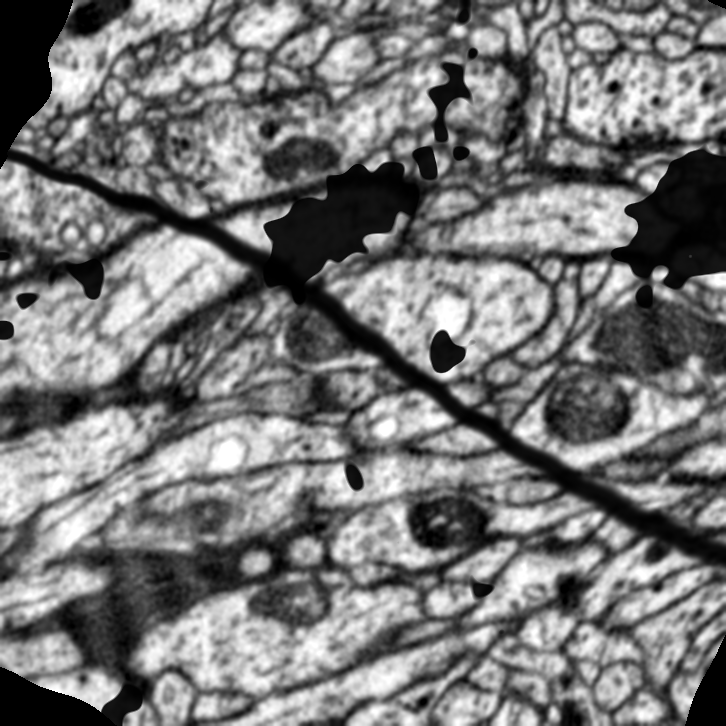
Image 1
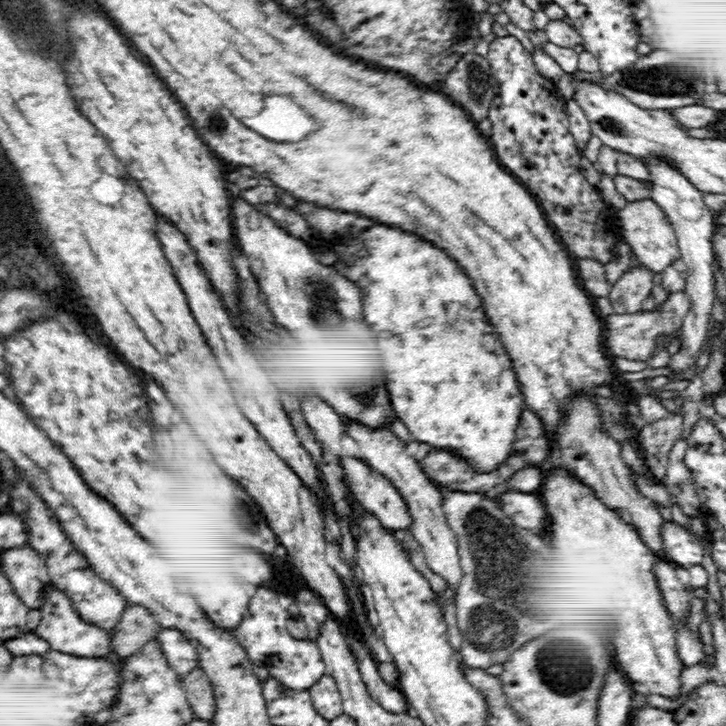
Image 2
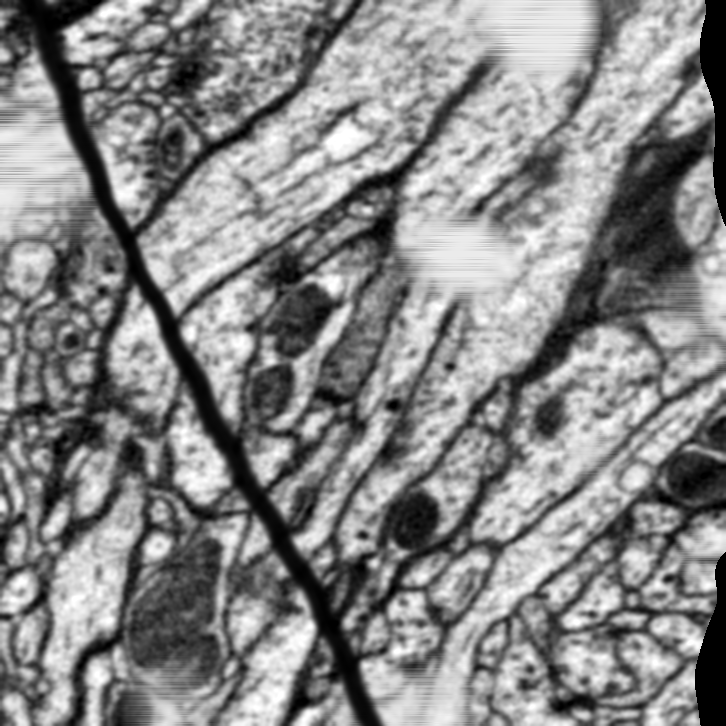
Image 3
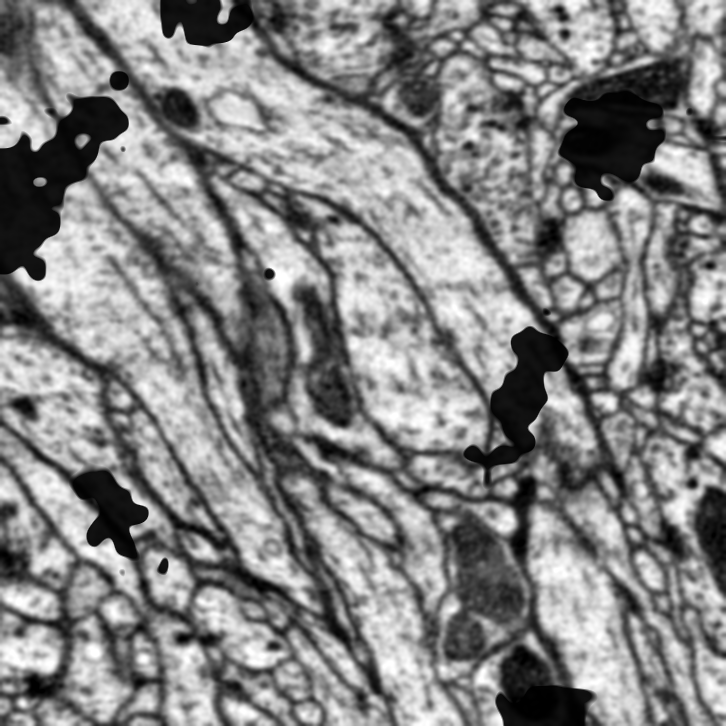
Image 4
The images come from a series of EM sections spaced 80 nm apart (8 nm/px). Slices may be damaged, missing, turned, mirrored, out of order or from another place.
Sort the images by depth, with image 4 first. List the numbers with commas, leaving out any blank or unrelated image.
4, 2, 3, 1

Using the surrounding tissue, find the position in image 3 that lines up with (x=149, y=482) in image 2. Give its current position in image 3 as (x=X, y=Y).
(x=519, y=483)

